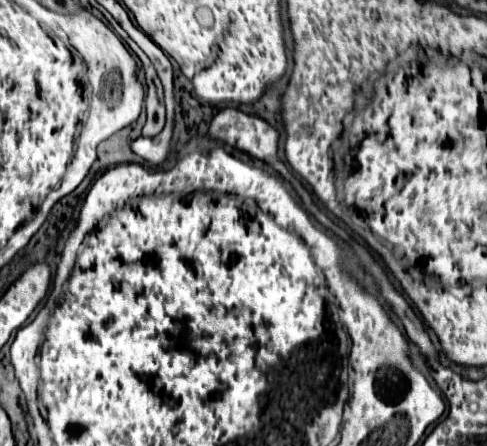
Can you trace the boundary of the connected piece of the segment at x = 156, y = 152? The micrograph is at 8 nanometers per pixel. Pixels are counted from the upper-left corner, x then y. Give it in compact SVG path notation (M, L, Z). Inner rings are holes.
M170 113L170 121L166 123L166 127L162 129L160 135L156 135L156 137L138 137L136 141L132 141L132 151L136 155L140 155L144 161L160 165L168 155L170 137L172 137L172 113Z

